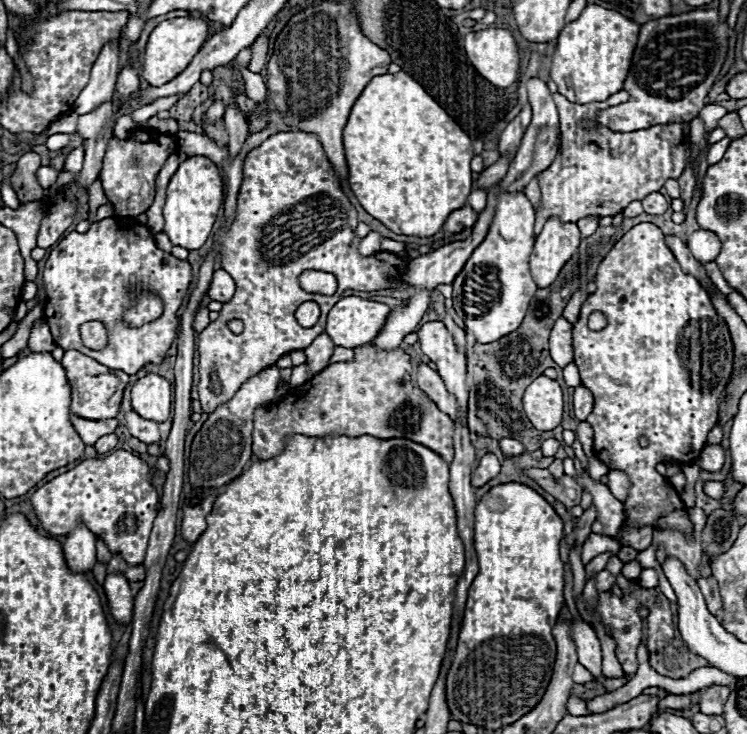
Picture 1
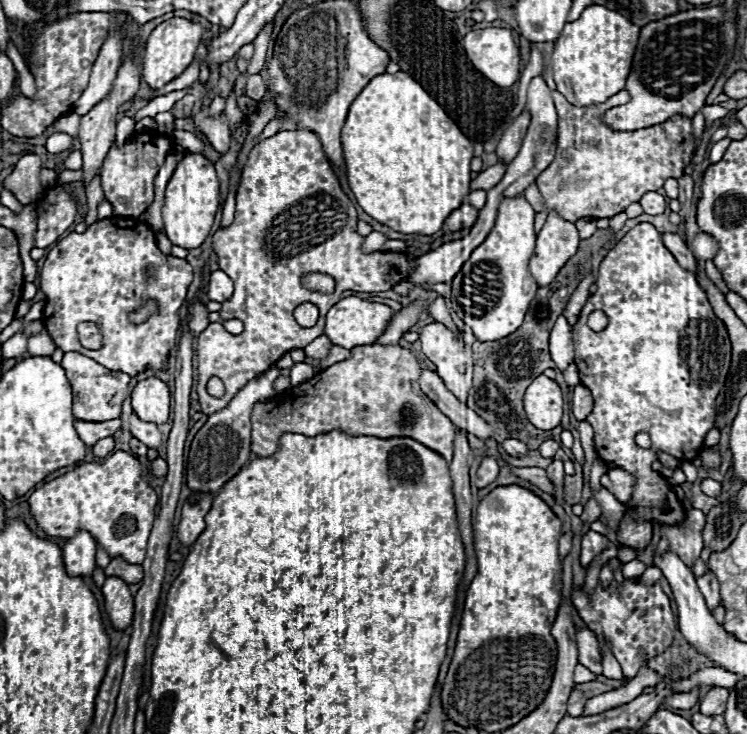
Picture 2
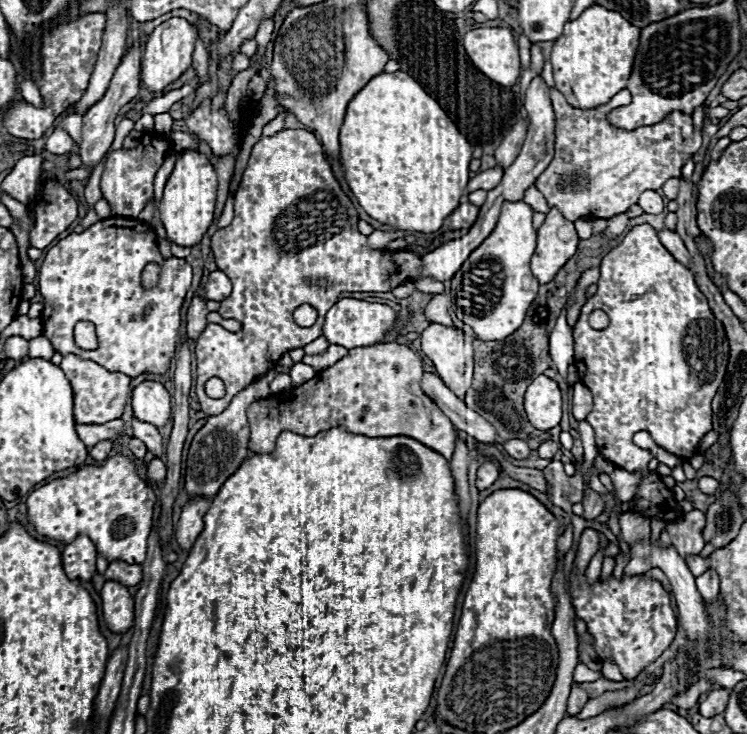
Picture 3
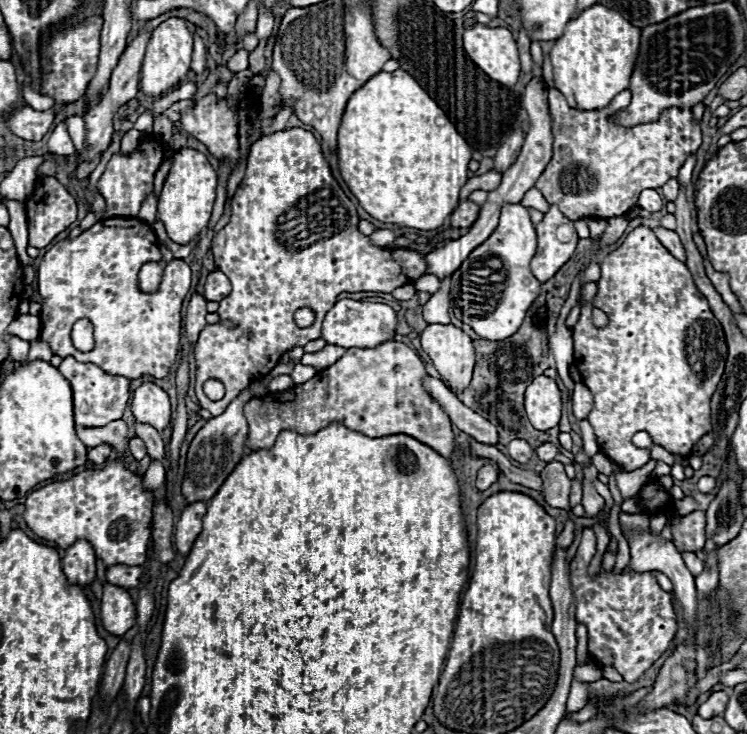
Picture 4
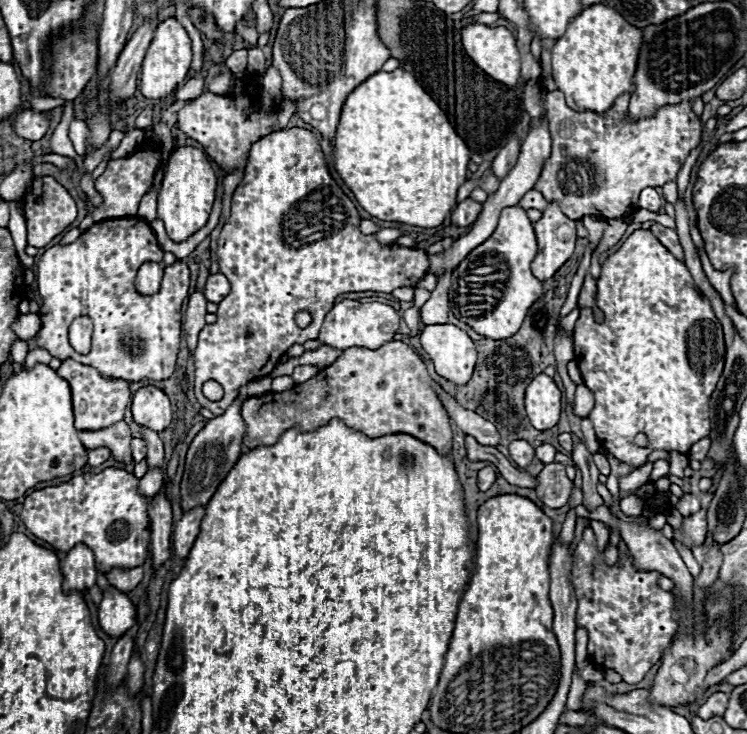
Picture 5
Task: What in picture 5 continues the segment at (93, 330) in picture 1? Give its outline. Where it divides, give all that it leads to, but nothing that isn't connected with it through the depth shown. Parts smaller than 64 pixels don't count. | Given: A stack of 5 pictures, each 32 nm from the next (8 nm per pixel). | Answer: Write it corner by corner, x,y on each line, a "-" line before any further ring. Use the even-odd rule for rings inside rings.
76,318
74,322
76,324
70,324
68,328
68,342
78,354
88,354
92,340
92,324
80,324
80,318

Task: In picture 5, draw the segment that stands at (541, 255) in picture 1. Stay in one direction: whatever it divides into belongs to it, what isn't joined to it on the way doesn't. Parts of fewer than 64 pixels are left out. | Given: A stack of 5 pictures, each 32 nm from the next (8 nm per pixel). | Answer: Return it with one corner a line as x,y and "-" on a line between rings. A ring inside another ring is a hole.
550,202
542,218
534,222
538,238
538,254
532,272
538,280
548,280
572,256
576,244
576,222
562,214
556,202

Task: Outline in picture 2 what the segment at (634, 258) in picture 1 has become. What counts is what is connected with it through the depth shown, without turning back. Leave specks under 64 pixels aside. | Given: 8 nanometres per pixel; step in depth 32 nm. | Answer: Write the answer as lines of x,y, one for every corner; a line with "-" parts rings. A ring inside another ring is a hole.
642,222
634,226
602,260
600,274
596,280
598,290
588,298
582,308
578,322
574,324
574,362
580,372
580,382
592,390
594,410
588,414
596,436
596,452
604,462
614,464
636,476
634,494
628,502
628,514
642,520
656,520
666,526
684,522
684,508
672,488
662,480
662,476
652,470
654,452
640,448
634,442
638,432
648,432
654,446
662,452
688,462
700,454
704,436
714,428
714,400
724,386
730,364
730,340
728,332
718,320
708,304
704,290
698,286
696,276
684,270
668,248
660,240
660,232
-
604,310
608,316
608,326
600,332
588,328
586,320
590,312

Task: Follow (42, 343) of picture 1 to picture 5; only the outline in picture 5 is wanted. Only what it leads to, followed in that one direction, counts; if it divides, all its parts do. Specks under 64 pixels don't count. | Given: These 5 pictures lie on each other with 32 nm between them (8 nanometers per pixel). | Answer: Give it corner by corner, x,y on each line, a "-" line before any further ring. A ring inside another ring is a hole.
34,348
34,350
28,352
26,362
24,362
24,368
30,370
30,368
36,366
36,364
50,364
50,360
52,360
52,356
50,356
44,348

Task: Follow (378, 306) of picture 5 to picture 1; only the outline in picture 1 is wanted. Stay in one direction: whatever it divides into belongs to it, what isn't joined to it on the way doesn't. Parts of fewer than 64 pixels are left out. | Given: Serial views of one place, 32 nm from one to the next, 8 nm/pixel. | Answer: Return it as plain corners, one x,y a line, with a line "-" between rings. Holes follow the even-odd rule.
360,296
342,298
330,312
326,334
336,346
356,348
370,344
386,324
392,308

